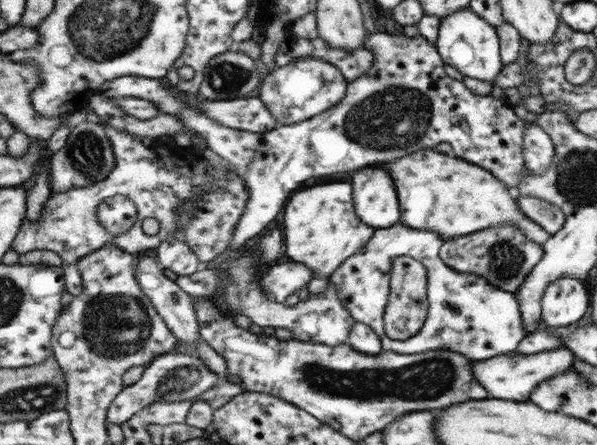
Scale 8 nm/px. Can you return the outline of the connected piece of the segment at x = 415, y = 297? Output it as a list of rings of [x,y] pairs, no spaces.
[[[397,256],[393,260],[393,271],[390,272],[390,308],[386,308],[386,332],[394,340],[404,340],[415,335],[427,315],[427,294],[425,269],[413,258]]]

